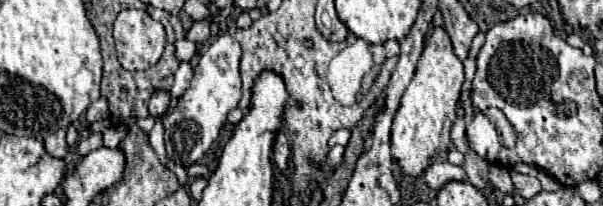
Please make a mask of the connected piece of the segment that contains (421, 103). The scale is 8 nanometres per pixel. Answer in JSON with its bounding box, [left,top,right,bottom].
[391,27,463,177]

